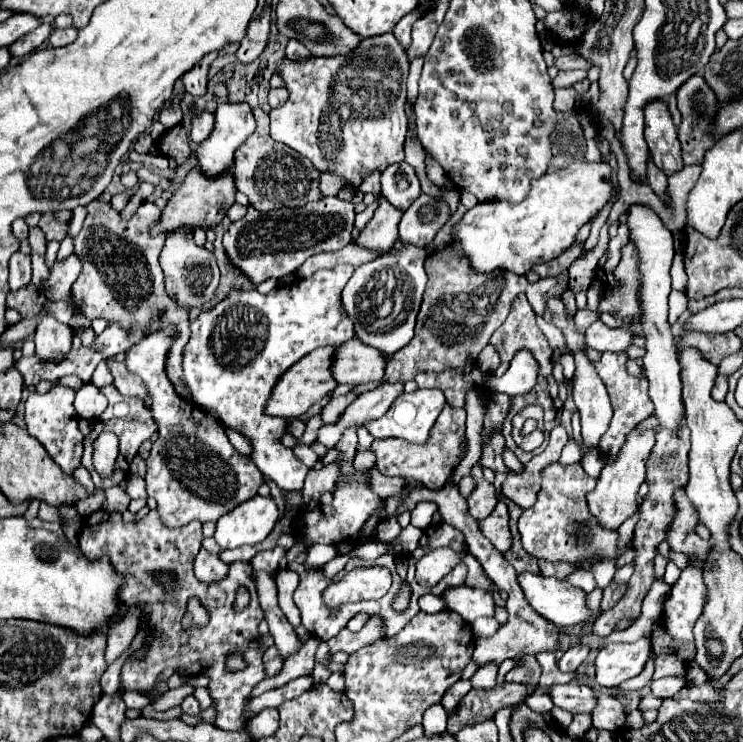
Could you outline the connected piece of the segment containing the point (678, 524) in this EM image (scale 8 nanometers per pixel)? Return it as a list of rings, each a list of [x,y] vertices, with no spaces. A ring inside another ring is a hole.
[[[678,490],[676,502],[678,502],[678,514],[674,516],[674,522],[670,524],[670,534],[666,540],[674,552],[686,554],[690,564],[694,560],[706,564],[712,546],[710,546],[710,542],[704,542],[694,530],[698,524],[696,508],[690,502],[690,498],[686,498],[684,490]]]

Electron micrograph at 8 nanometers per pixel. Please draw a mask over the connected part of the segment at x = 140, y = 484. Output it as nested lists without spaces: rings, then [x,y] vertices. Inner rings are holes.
[[[128,476],[126,478],[126,494],[136,500],[136,498],[146,498],[146,484],[140,476]]]

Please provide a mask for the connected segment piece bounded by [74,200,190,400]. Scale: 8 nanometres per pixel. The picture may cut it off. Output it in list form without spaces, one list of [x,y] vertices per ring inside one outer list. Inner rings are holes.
[[[94,200],[86,206],[88,214],[82,230],[74,236],[74,254],[80,256],[82,272],[74,282],[74,302],[88,320],[104,318],[110,324],[122,326],[126,332],[148,328],[150,332],[172,326],[174,342],[166,354],[166,374],[174,384],[178,396],[190,400],[190,392],[182,386],[182,354],[190,340],[190,322],[186,310],[178,310],[170,298],[166,298],[162,268],[158,254],[166,236],[150,238],[150,226],[158,222],[160,208],[152,202],[142,202],[130,220],[122,220],[120,212],[108,202]]]

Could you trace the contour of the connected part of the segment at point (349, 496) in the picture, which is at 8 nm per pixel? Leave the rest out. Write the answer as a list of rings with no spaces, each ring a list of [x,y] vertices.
[[[348,428],[334,448],[340,454],[340,458],[336,462],[340,466],[340,478],[346,480],[346,486],[332,492],[334,500],[332,500],[330,506],[318,506],[318,510],[302,514],[302,518],[300,518],[300,532],[304,534],[306,542],[312,542],[312,544],[316,544],[316,542],[322,542],[322,544],[350,542],[350,544],[354,544],[358,540],[364,524],[370,520],[370,516],[374,514],[374,510],[380,506],[382,501],[381,498],[378,498],[378,494],[374,494],[366,485],[366,480],[369,479],[369,471],[358,471],[352,464],[356,452],[358,452],[356,430]]]

